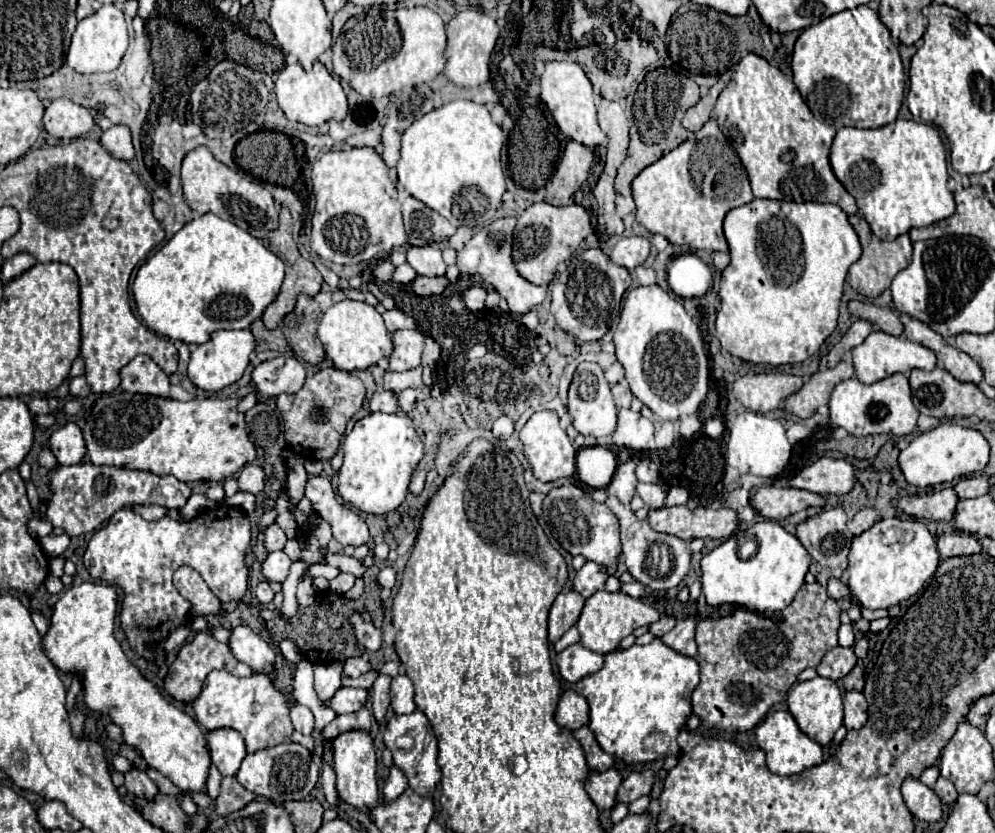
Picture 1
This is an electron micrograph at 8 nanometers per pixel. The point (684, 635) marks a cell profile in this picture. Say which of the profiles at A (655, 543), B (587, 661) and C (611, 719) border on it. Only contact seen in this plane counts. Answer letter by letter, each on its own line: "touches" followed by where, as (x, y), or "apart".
A: apart
B: apart
C: touches (675, 649)

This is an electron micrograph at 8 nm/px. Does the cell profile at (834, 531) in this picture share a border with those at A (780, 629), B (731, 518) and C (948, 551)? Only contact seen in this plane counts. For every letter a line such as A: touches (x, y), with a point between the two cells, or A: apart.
A: touches (821, 584)
B: apart
C: apart

